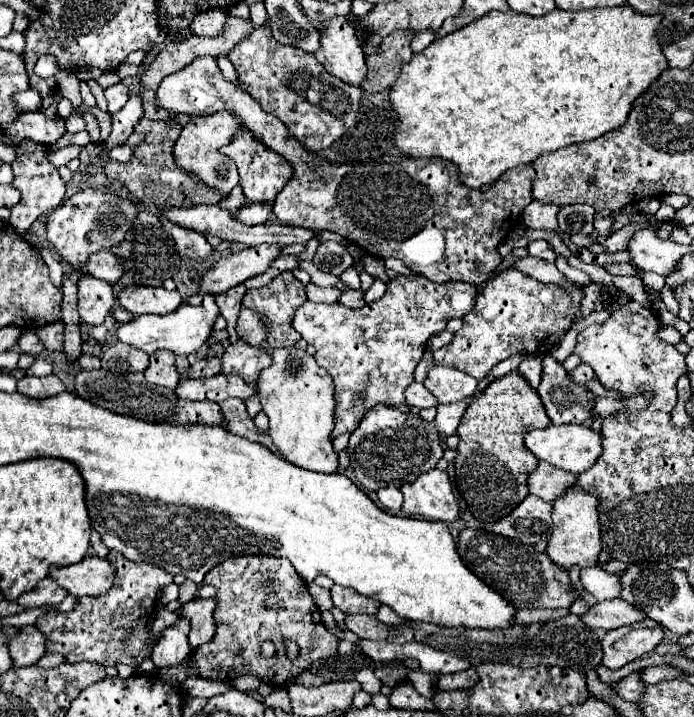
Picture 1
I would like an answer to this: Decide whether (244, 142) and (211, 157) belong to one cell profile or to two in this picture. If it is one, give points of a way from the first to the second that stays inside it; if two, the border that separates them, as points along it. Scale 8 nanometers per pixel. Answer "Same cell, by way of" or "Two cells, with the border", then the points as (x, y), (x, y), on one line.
Two cells, with the border (239, 175), (236, 162), (231, 157), (224, 155), (221, 152), (221, 148), (228, 146), (228, 143), (233, 141), (233, 138), (240, 132), (243, 126)

